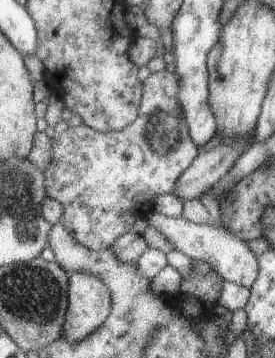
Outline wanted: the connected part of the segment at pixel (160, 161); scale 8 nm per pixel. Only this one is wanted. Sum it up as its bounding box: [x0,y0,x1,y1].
[44,69,200,252]

